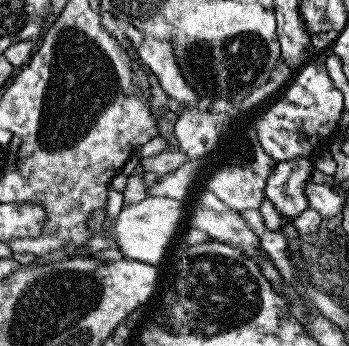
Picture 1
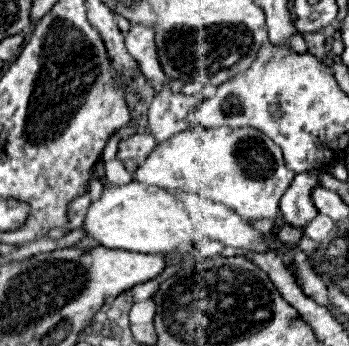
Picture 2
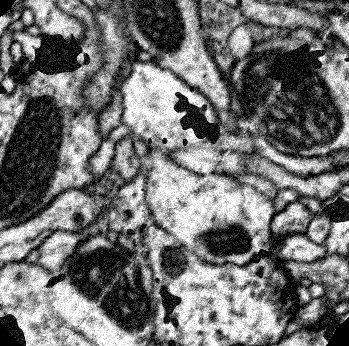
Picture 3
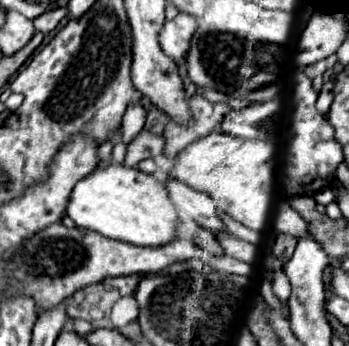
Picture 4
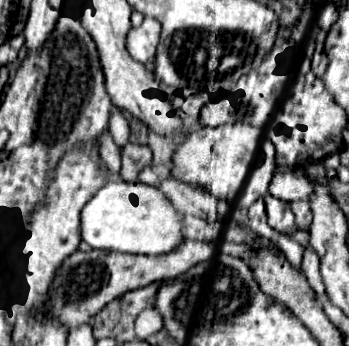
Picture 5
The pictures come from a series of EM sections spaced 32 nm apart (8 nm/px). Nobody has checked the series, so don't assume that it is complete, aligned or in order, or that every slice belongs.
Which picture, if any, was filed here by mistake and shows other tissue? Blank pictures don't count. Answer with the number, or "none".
none

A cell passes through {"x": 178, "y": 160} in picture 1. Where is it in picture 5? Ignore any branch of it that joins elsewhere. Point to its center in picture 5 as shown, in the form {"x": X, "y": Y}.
{"x": 136, "y": 159}

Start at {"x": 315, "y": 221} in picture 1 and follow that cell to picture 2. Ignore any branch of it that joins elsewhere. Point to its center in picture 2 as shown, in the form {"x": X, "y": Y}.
{"x": 320, "y": 228}

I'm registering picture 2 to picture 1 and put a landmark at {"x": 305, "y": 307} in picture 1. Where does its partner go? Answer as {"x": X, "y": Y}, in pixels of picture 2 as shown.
{"x": 315, "y": 314}

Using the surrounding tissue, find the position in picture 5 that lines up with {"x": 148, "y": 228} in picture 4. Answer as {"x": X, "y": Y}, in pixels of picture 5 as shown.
{"x": 161, "y": 237}

